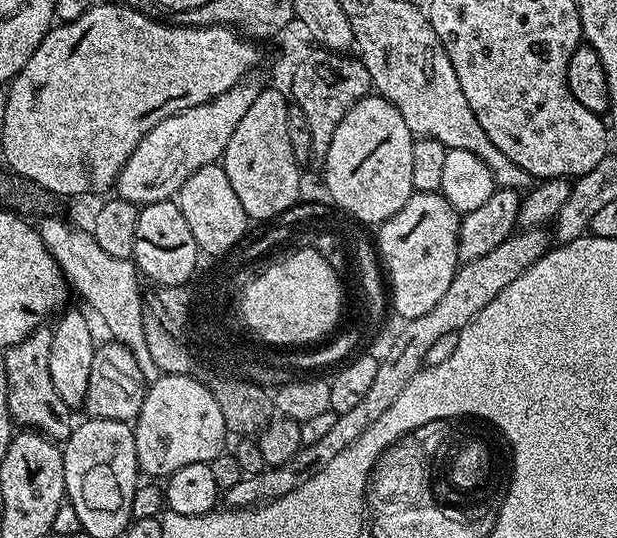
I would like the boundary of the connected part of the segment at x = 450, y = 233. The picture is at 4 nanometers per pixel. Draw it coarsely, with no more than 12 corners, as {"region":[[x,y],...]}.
{"region":[[414,192],[376,230],[392,312],[427,315],[455,279],[462,214]]}

